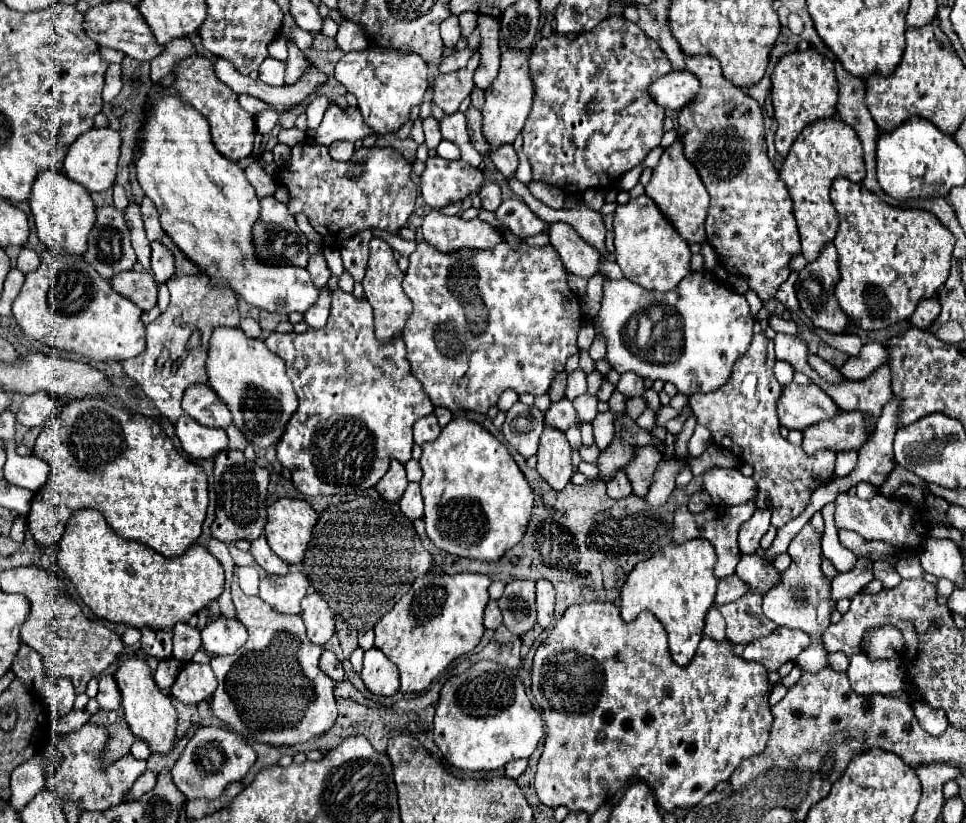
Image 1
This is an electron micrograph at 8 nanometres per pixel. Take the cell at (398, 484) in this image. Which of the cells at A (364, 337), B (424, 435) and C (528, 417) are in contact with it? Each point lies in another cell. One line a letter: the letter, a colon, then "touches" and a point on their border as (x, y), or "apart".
A: touches (388, 468)
B: apart
C: apart

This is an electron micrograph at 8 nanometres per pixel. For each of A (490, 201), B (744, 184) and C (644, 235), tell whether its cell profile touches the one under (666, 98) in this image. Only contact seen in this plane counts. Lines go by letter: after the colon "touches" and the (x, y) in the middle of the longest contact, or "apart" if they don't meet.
A: apart
B: touches (697, 91)
C: apart

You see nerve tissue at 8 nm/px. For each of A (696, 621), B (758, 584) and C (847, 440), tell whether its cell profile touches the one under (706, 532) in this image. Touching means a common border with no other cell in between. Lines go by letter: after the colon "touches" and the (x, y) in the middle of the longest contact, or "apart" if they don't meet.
A: touches (712, 547)
B: touches (737, 563)
C: apart

